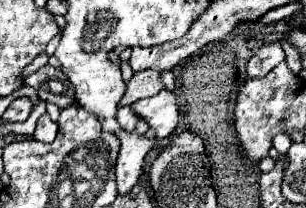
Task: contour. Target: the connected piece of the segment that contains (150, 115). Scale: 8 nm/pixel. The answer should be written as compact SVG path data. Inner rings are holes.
M168 90L134 102L132 110L156 130L158 140L170 136L178 126L178 104L174 94Z

